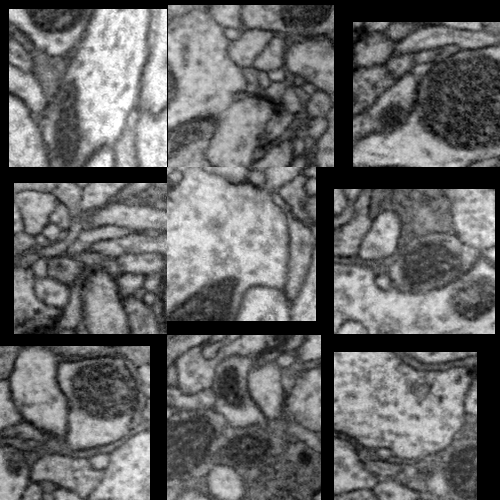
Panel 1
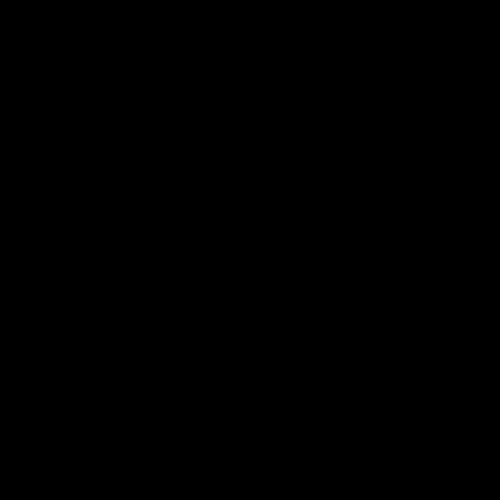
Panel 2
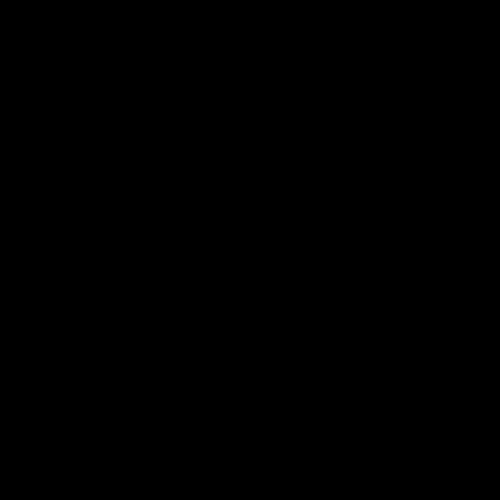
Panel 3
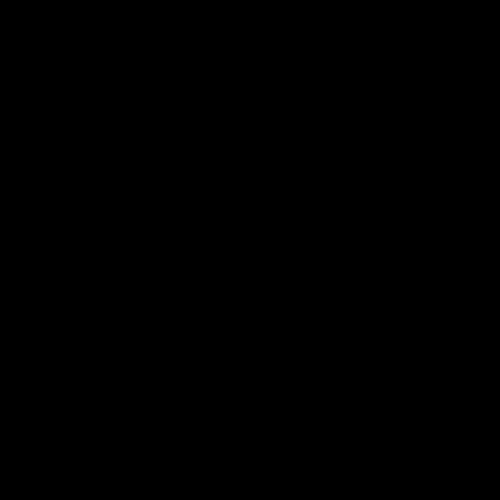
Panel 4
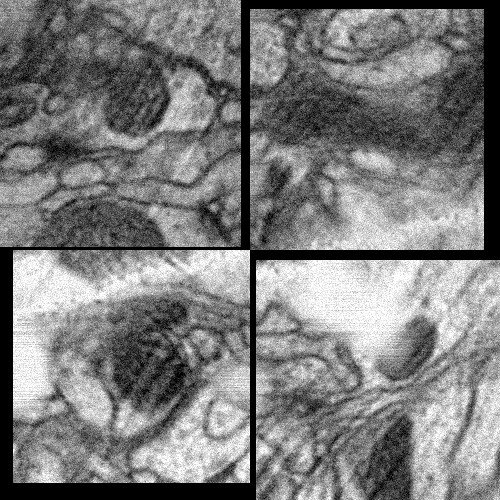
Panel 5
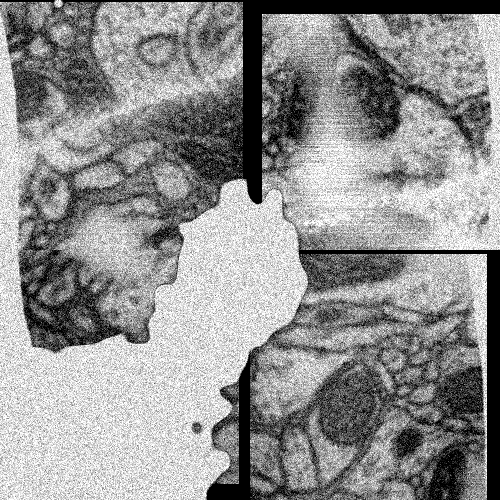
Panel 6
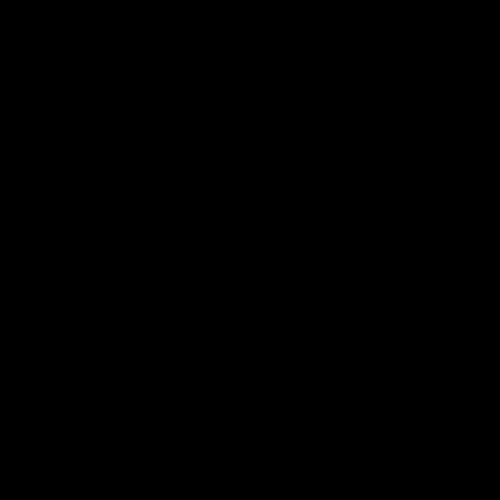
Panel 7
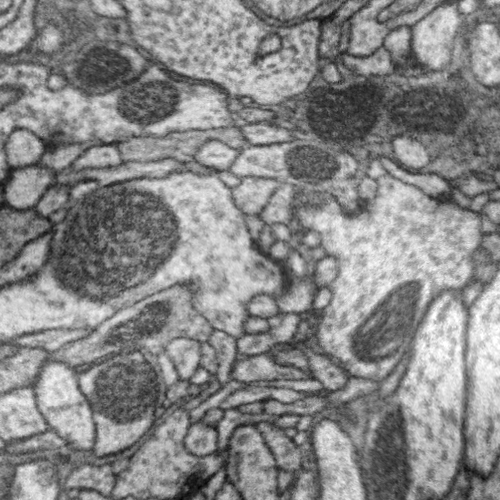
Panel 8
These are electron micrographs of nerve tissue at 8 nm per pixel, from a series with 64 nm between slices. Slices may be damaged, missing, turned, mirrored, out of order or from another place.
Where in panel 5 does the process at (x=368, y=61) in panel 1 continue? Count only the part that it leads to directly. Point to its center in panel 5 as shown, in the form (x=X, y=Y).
(x=34, y=187)

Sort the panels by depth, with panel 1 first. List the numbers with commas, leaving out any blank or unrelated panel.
1, 8, 5, 6

